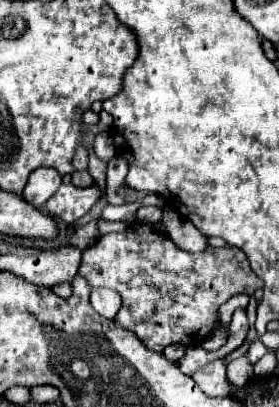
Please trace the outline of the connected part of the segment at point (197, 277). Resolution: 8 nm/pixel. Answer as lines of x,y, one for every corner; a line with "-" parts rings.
137,221
131,223
121,233
109,233
99,237
99,241
93,247
85,249
79,275
91,287
109,287
119,291
123,305
115,315
115,323
135,333
153,351
163,351
171,343
181,343
185,347
203,343
217,323
217,309
221,303
225,303
229,297
237,293
253,295
259,287
263,287
263,281
251,271
251,265
241,249
209,247
201,253
187,253
181,251
169,237
159,235
145,223
137,223

